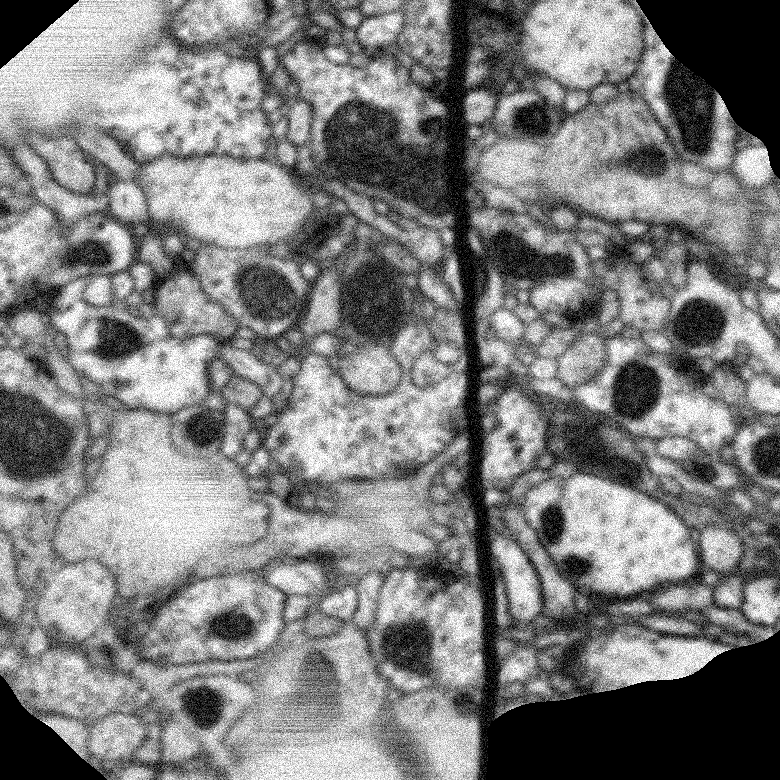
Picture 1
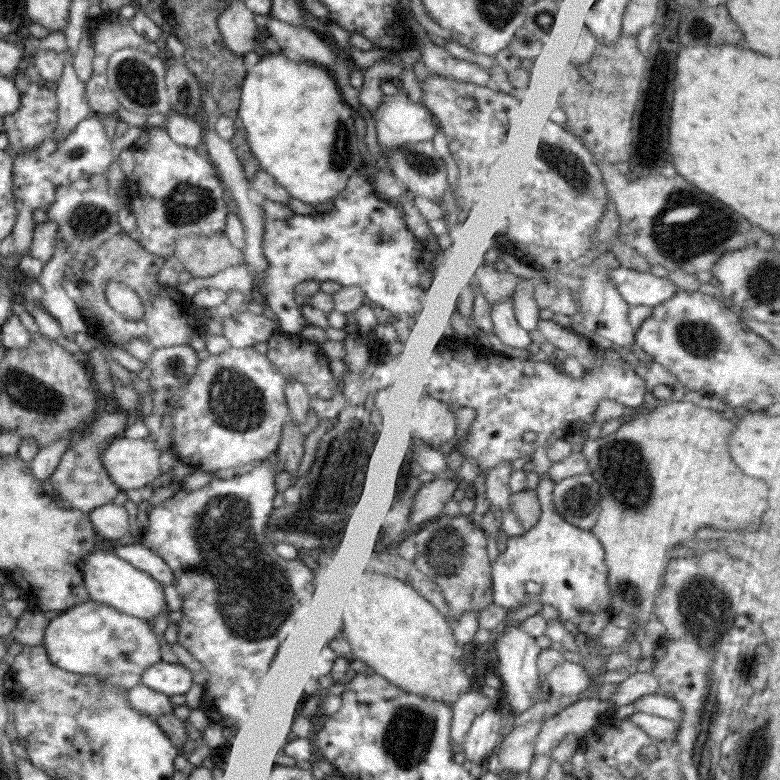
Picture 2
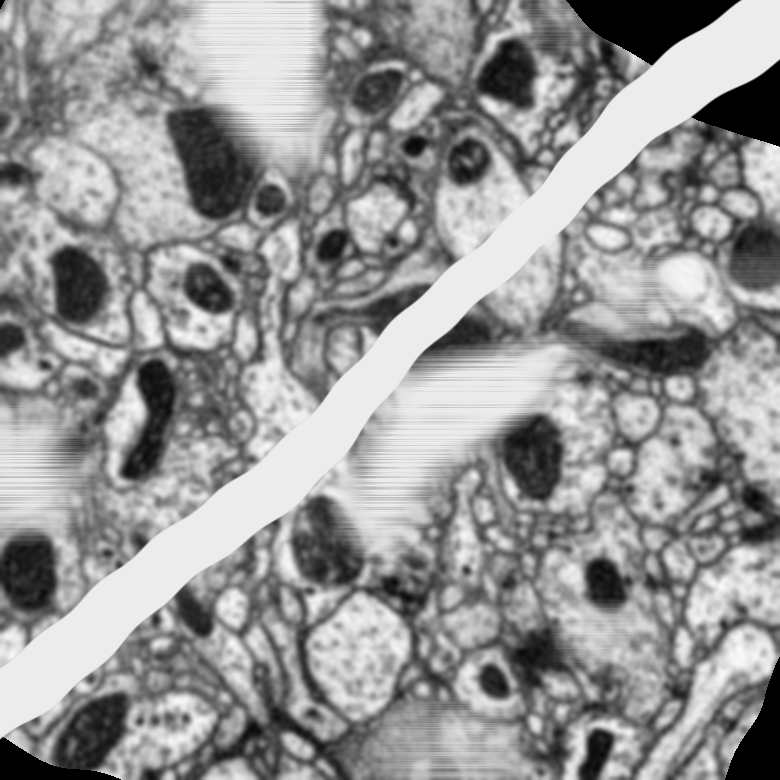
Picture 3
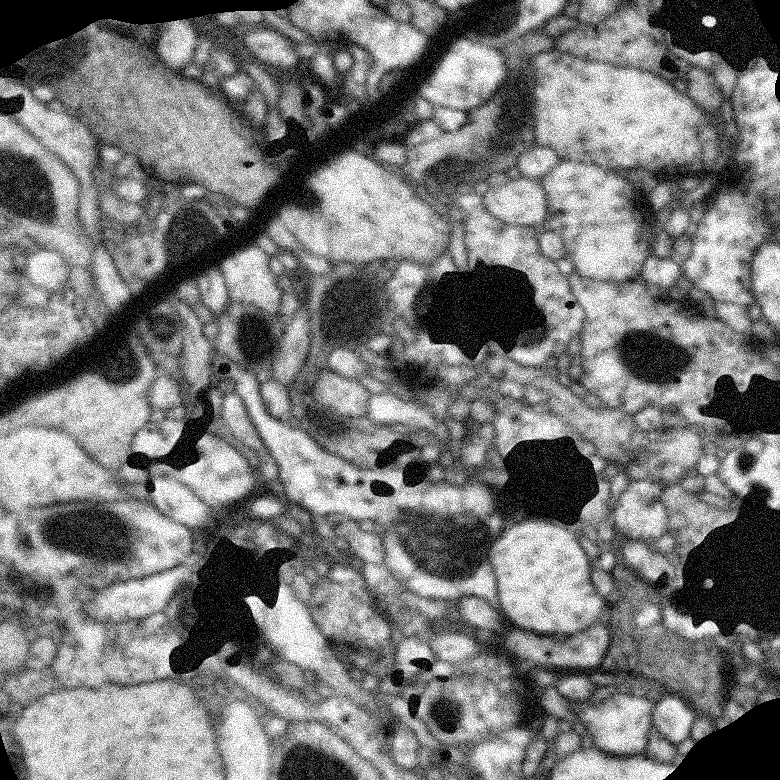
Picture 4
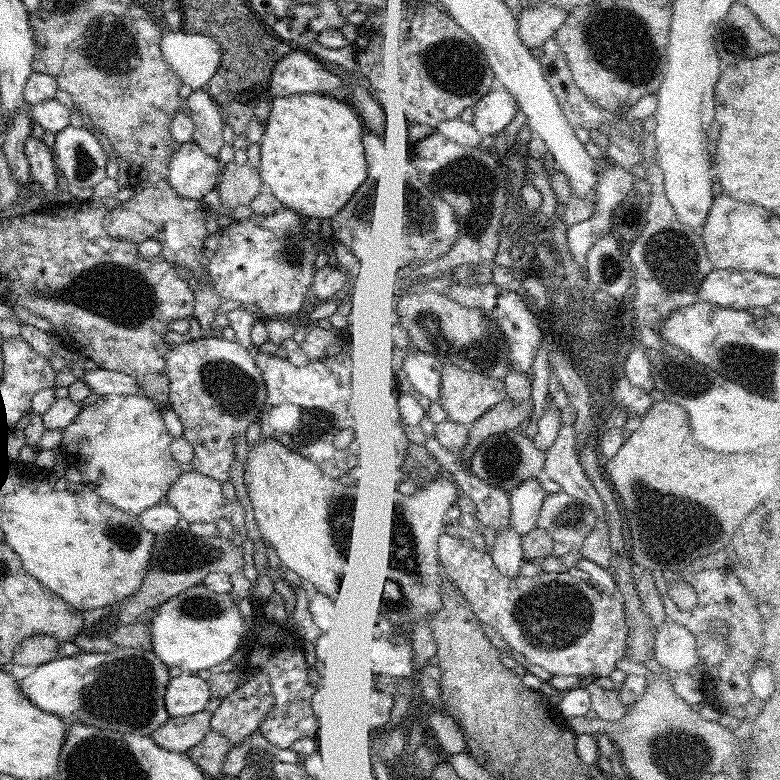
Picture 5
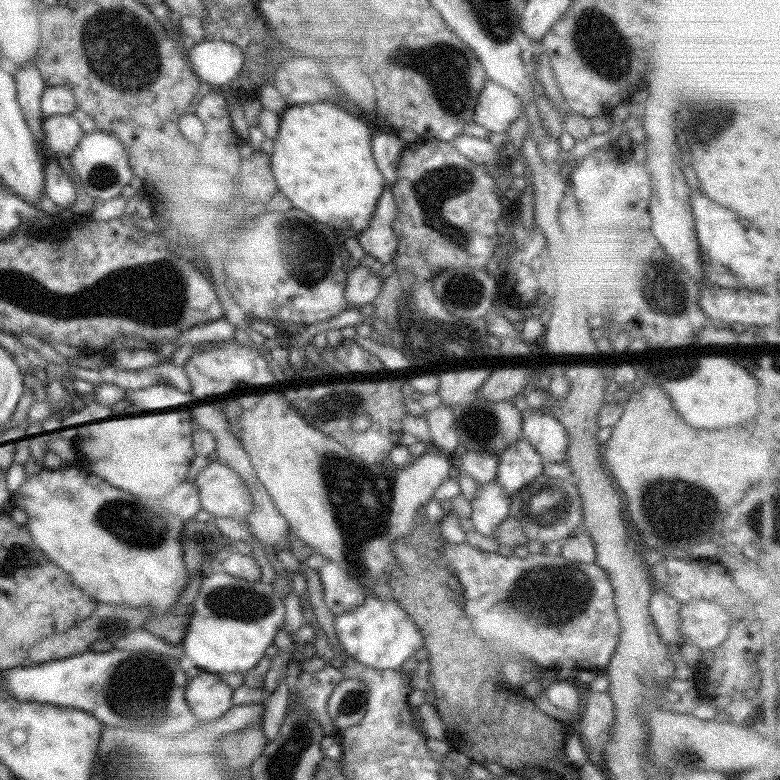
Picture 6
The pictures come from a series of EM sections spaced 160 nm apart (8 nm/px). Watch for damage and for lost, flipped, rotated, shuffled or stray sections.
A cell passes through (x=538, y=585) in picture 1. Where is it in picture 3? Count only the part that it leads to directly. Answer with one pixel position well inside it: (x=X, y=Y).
(x=233, y=604)

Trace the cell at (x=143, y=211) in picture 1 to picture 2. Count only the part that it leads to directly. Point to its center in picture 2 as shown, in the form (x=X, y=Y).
(x=485, y=731)

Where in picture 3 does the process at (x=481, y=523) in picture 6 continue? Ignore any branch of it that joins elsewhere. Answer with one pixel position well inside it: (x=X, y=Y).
(x=424, y=98)

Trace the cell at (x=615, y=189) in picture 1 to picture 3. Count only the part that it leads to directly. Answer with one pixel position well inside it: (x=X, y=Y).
(x=708, y=548)

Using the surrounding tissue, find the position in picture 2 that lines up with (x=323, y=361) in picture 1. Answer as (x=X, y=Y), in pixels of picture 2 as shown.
(x=447, y=471)

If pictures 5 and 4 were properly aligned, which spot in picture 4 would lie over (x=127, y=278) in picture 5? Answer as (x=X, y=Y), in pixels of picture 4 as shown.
(x=654, y=388)

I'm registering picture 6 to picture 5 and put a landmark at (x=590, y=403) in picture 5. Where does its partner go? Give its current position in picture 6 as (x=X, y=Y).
(x=575, y=381)

